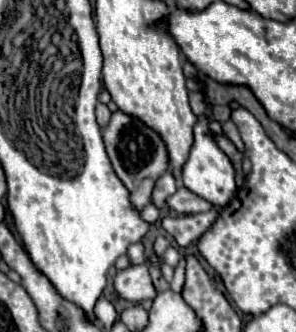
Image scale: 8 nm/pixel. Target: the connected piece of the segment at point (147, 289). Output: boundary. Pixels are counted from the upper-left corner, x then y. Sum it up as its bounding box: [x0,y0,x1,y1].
[113,264,155,304]

